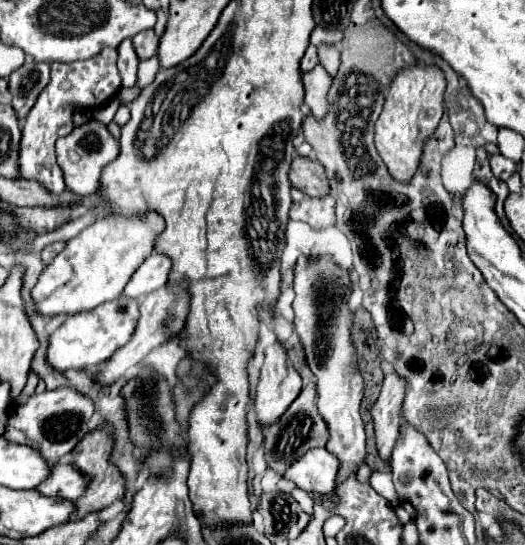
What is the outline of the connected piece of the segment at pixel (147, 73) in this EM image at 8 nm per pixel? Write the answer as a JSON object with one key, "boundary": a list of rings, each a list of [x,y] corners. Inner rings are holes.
{"boundary":[[[155,54],[153,58],[141,62],[141,64],[139,64],[139,82],[137,82],[137,86],[139,86],[139,88],[145,88],[145,86],[149,84],[149,80],[155,78],[157,70],[159,70],[159,56],[157,56],[157,54]]]}

